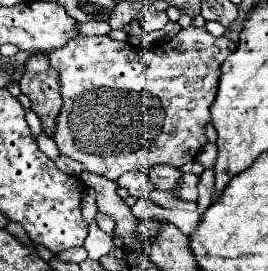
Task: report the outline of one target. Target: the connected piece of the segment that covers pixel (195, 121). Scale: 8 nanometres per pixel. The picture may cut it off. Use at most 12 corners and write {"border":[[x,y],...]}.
{"border":[[232,39],[48,53],[60,153],[112,181],[207,142]]}

